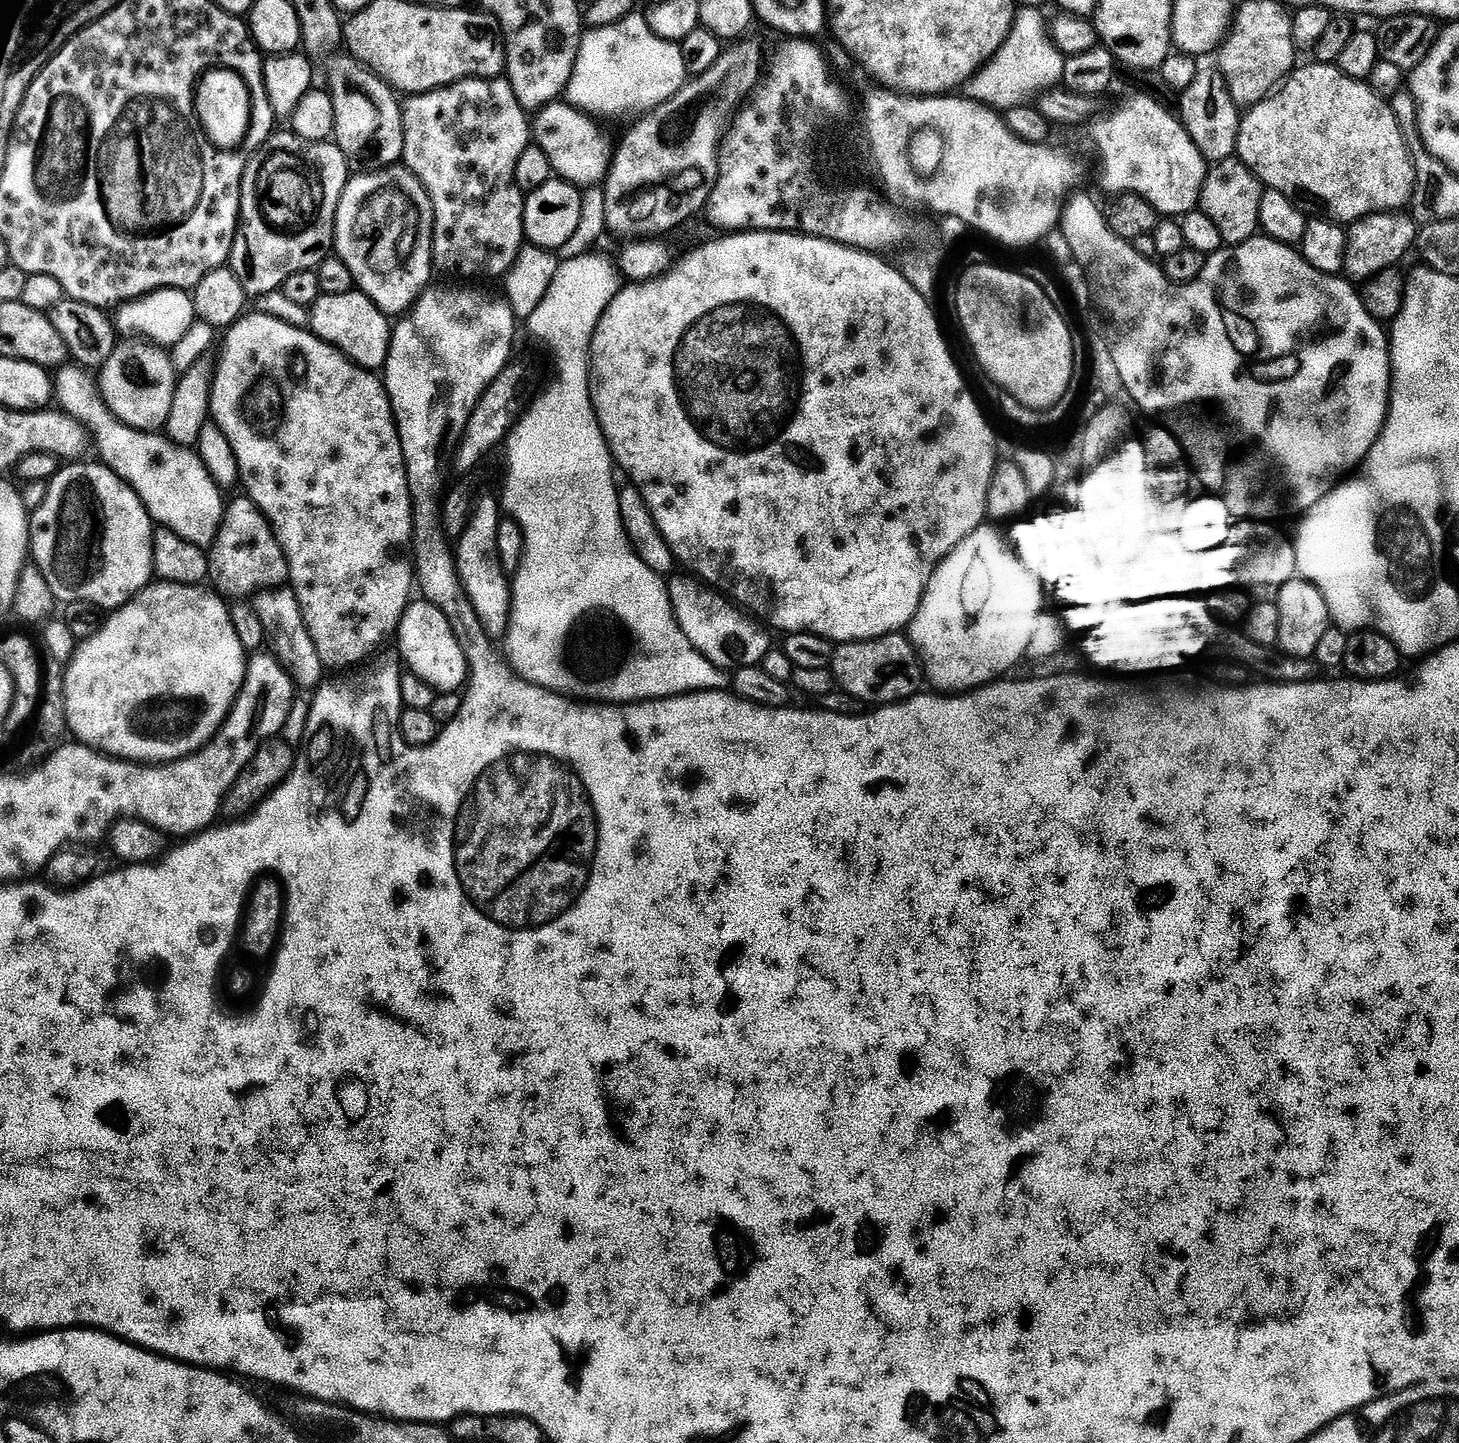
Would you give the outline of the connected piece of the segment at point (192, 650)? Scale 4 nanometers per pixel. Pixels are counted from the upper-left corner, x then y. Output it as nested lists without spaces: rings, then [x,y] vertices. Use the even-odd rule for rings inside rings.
[[[153,582],[129,604],[115,609],[94,638],[83,641],[77,647],[76,655],[64,673],[64,689],[68,730],[79,743],[121,760],[147,762],[149,758],[154,758],[152,754],[156,752],[160,754],[161,762],[167,762],[197,752],[200,747],[194,742],[203,742],[204,745],[211,742],[216,731],[212,728],[210,700],[202,700],[200,696],[152,698],[158,694],[158,688],[241,688],[244,685],[246,651],[242,642],[238,642],[238,634],[234,634],[229,605],[224,605],[215,591],[207,592],[206,589],[188,582]],[[160,728],[162,742],[144,738],[144,734],[152,734]]]

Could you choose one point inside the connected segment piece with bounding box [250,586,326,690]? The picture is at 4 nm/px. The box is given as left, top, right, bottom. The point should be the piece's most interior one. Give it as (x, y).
(278, 610)

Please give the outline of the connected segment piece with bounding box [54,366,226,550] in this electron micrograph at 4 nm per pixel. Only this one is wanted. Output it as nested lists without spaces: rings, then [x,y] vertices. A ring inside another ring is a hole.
[[[64,366],[54,376],[54,396],[59,407],[68,415],[73,416],[77,423],[84,426],[91,443],[96,444],[99,459],[118,478],[122,478],[138,494],[140,501],[148,508],[148,515],[159,527],[174,530],[178,538],[186,538],[186,542],[194,542],[197,550],[211,549],[220,533],[220,523],[224,520],[226,500],[220,497],[220,488],[208,468],[190,448],[179,448],[168,439],[167,435],[154,432],[139,432],[136,428],[124,424],[104,401],[100,392],[97,377],[91,371],[79,366]]]

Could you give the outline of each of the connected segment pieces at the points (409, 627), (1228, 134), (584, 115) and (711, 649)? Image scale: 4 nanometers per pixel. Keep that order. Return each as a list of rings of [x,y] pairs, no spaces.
[[[416,598],[404,611],[400,620],[400,656],[405,660],[407,671],[418,674],[422,682],[430,682],[437,693],[455,692],[465,687],[470,675],[468,660],[464,657],[462,646],[458,642],[452,622],[442,614],[438,606],[426,599]]]
[[[1204,62],[1197,67],[1194,82],[1190,82],[1190,86],[1186,86],[1186,90],[1179,93],[1178,119],[1190,134],[1194,146],[1198,146],[1198,150],[1204,155],[1205,161],[1209,165],[1214,165],[1236,156],[1236,143],[1240,133],[1242,112],[1232,101],[1232,95],[1228,92],[1219,67],[1215,63],[1208,63],[1212,62]]]
[[[553,102],[544,105],[534,116],[534,144],[550,158],[553,173],[569,184],[585,186],[599,185],[607,177],[612,166],[613,153],[608,142],[600,133],[595,119],[587,112],[579,112],[567,102]]]
[[[691,574],[683,575],[673,575],[667,581],[668,597],[678,626],[682,626],[682,634],[690,638],[692,645],[715,668],[735,670],[763,665],[766,654],[774,648],[771,638],[768,637],[769,629],[753,619],[747,611],[737,607],[729,597],[713,590]]]

